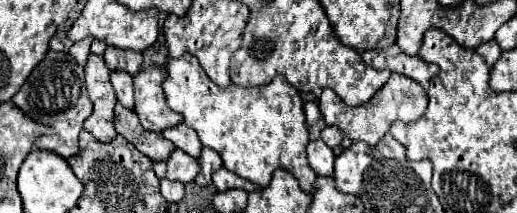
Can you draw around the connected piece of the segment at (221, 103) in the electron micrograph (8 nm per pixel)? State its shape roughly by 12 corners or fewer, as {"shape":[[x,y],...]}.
{"shape":[[169,58],[163,90],[223,166],[311,192],[303,100],[275,76],[219,88]]}

